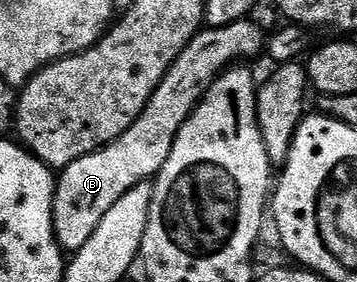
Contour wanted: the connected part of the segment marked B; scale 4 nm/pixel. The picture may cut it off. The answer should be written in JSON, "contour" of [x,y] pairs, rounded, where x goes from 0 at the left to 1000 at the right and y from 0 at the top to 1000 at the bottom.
{"contour":[[[695,67],[641,96],[571,99],[549,117],[501,206],[479,227],[479,248],[437,309],[398,408],[317,507],[193,578],[162,617],[148,805],[154,844],[179,890],[204,904],[238,876],[238,862],[249,862],[249,833],[272,819],[272,791],[294,777],[305,734],[317,734],[317,720],[328,720],[350,677],[373,677],[373,663],[398,642],[423,642],[445,624],[451,592],[462,592],[462,564],[473,564],[473,535],[485,535],[485,507],[507,450],[611,273],[661,223],[689,220],[681,216],[689,202],[714,202],[739,184],[742,117],[737,131],[734,110],[709,78]]]}

